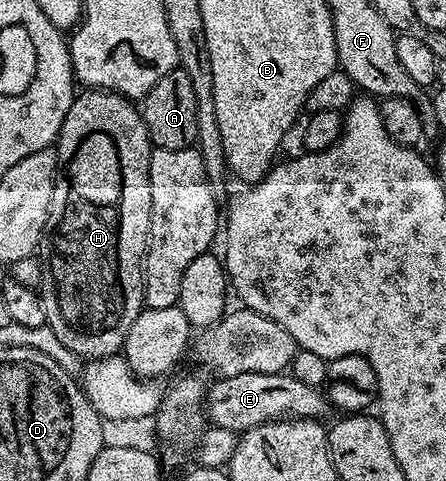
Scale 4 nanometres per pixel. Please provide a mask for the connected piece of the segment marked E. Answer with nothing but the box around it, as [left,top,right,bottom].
[205,373,329,435]

